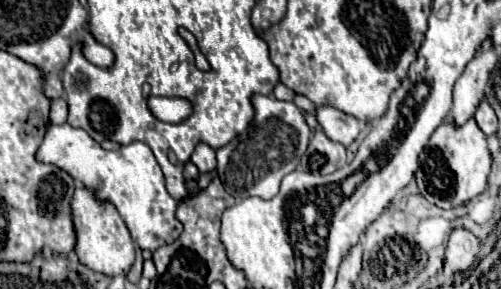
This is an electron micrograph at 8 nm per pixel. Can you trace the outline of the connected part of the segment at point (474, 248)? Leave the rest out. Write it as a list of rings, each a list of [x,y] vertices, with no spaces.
[[[454,228],[446,246],[446,262],[454,272],[464,272],[472,268],[478,252],[478,238],[468,228]]]

